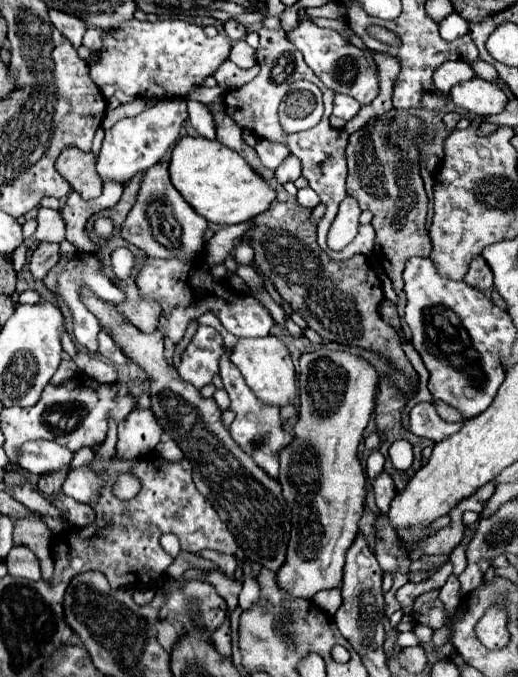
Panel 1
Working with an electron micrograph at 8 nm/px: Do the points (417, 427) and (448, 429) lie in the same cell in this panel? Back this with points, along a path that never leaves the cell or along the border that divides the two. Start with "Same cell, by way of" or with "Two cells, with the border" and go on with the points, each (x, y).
Same cell, by way of (433, 431)

